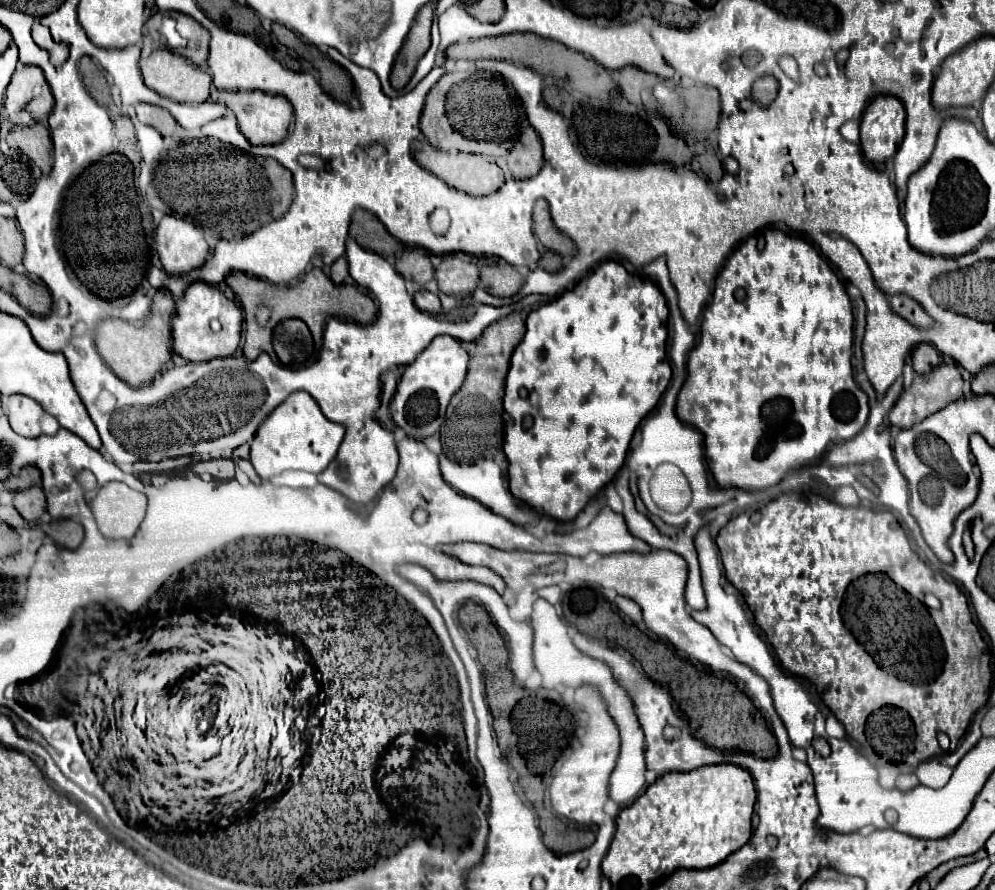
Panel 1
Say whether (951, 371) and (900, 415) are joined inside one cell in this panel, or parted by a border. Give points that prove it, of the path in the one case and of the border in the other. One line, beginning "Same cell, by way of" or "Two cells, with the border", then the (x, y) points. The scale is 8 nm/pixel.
Same cell, by way of (910, 398), (898, 414)

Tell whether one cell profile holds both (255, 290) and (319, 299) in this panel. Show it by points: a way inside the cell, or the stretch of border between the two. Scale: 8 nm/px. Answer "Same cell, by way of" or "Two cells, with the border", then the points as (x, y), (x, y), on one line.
Same cell, by way of (288, 301)

